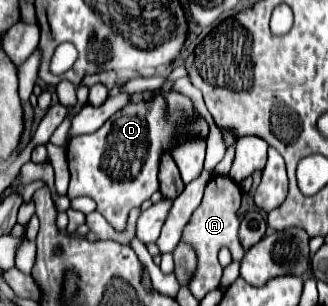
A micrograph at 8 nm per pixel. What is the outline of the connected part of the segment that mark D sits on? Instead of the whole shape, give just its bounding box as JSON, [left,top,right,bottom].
[67,66,209,230]

